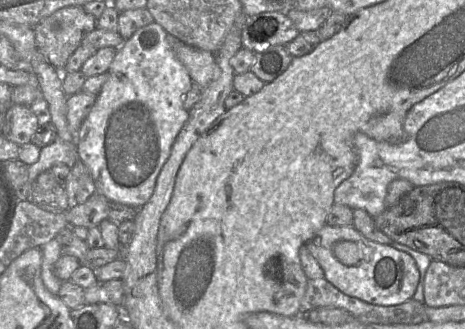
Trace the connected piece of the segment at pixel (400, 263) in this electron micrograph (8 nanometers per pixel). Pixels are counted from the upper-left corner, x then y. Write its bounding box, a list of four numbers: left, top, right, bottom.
[305,224,420,306]

